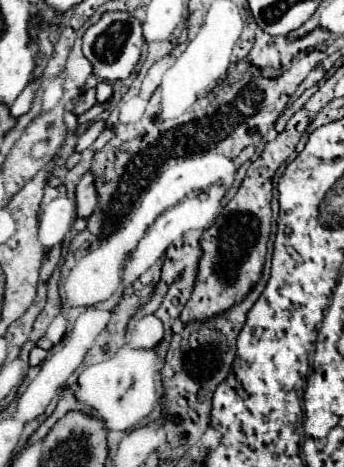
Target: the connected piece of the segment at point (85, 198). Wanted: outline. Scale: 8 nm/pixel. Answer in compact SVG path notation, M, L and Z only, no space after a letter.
M85 173L83 179L79 181L77 191L75 191L75 201L77 201L77 217L87 219L93 213L95 205L97 205L97 193L95 193L91 173Z

